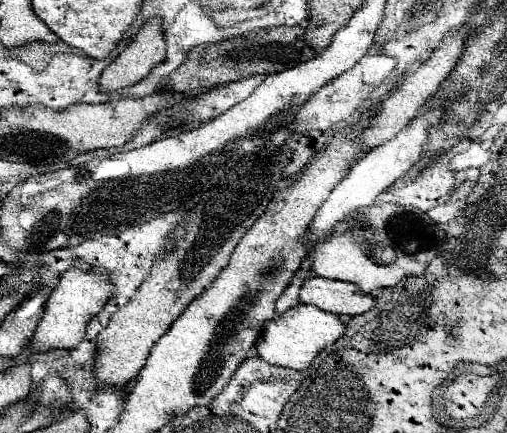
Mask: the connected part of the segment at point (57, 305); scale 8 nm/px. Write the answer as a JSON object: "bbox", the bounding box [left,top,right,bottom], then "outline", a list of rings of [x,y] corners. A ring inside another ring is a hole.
{"bbox":[27,269,113,353],"outline":[[[69,269],[69,271],[65,271],[45,303],[43,317],[33,333],[33,339],[27,345],[27,351],[31,351],[31,353],[45,353],[45,351],[53,351],[53,349],[73,351],[83,341],[87,323],[103,309],[103,305],[107,303],[107,299],[111,295],[113,295],[113,285],[105,277],[105,273],[101,273],[101,269],[93,269],[93,271]]]}

